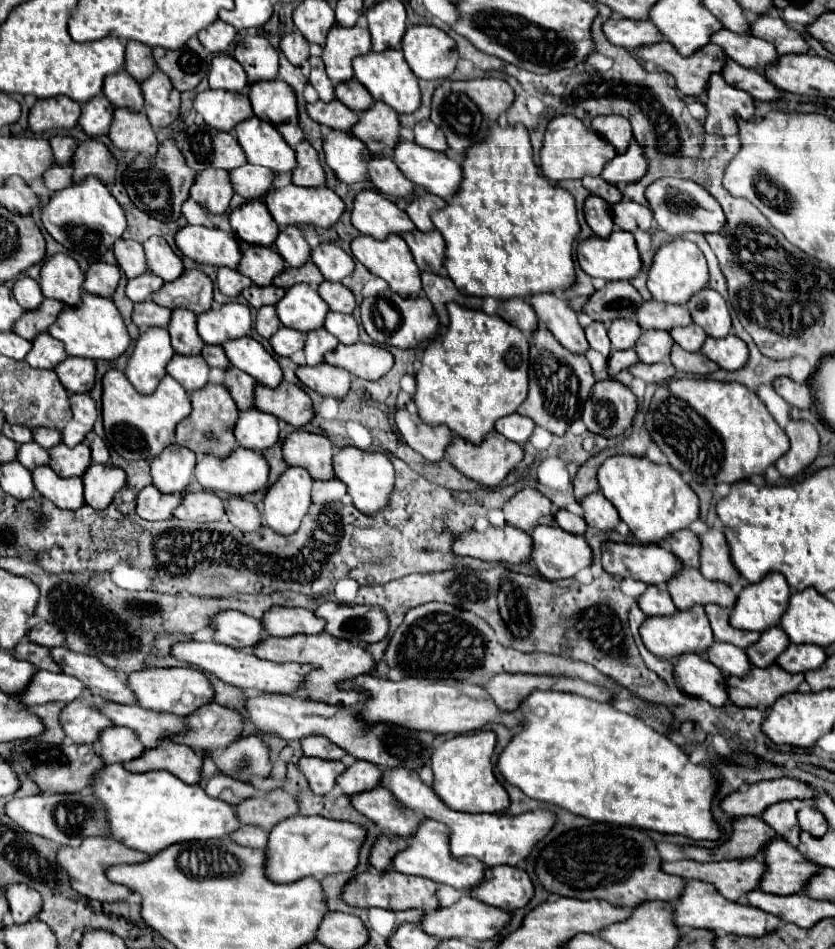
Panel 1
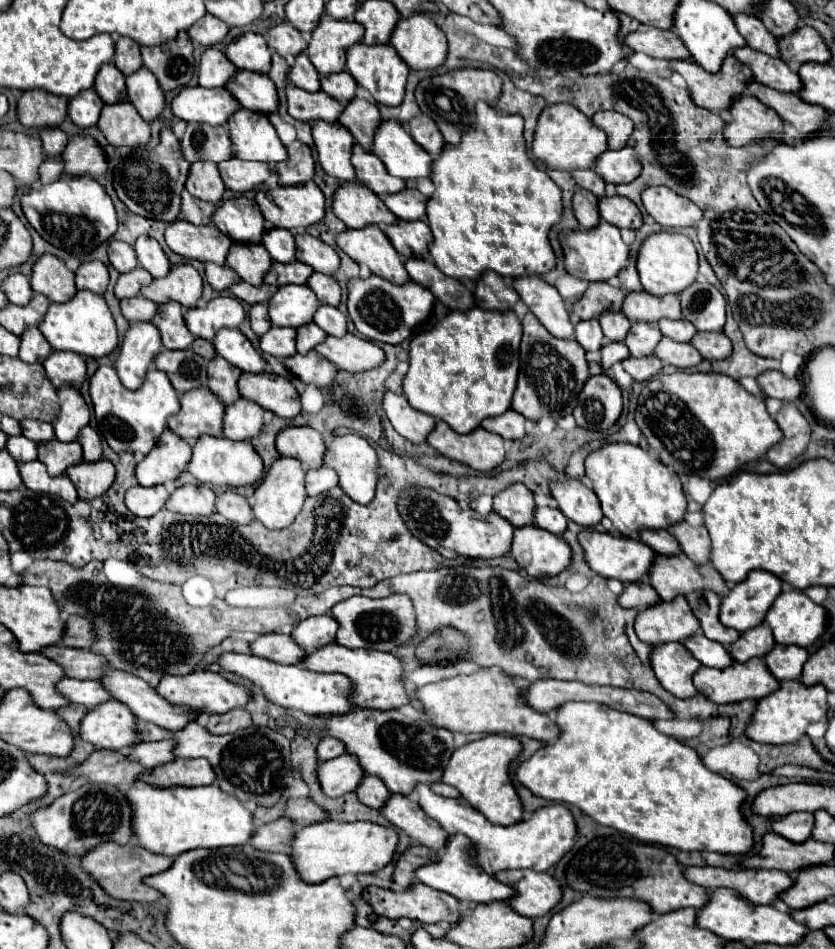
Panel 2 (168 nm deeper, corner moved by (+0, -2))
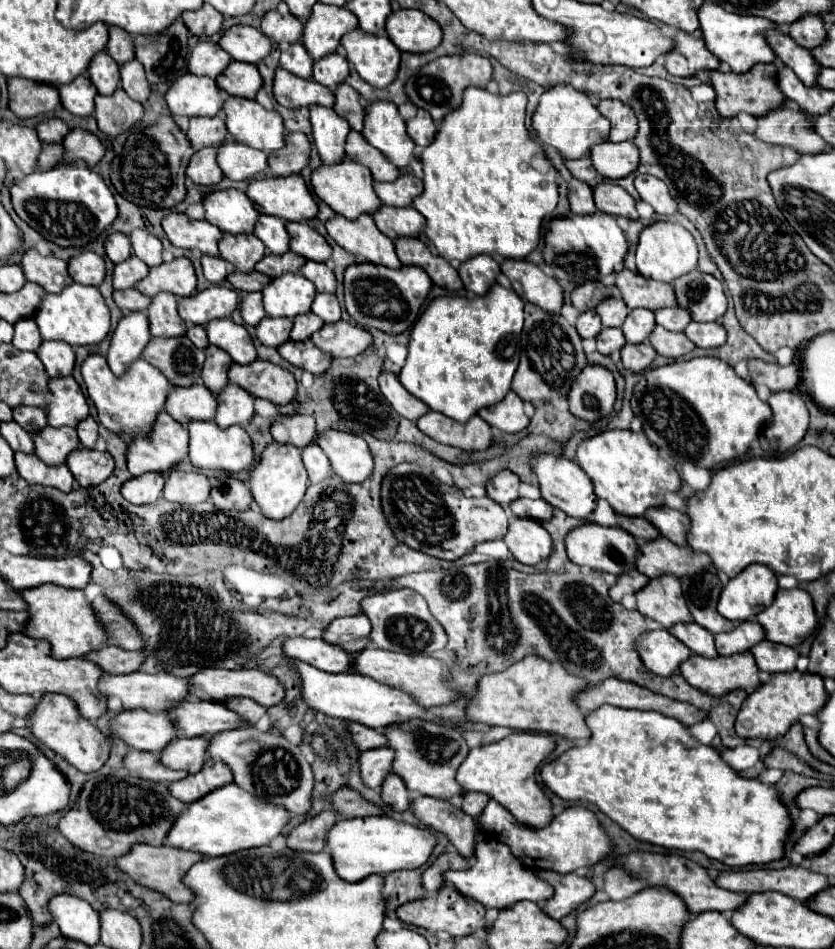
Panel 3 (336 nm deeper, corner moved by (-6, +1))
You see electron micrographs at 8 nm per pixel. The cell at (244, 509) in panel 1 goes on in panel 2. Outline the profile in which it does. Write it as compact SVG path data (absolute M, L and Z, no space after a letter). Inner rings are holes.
M232 489L224 491L224 493L218 493L216 513L224 515L226 519L230 519L230 521L234 521L238 525L246 525L246 523L250 523L254 519L248 499L242 497L240 493L232 491Z

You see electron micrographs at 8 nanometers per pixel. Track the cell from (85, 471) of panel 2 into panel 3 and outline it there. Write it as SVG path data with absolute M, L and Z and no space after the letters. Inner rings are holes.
M80 448L68 456L66 464L82 488L98 486L114 472L114 458L108 452L98 450Z

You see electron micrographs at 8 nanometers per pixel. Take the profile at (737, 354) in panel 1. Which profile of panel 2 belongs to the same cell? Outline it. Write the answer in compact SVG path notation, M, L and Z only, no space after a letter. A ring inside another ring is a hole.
M720 331L720 333L696 333L690 341L704 359L726 359L732 353L732 343L730 339Z

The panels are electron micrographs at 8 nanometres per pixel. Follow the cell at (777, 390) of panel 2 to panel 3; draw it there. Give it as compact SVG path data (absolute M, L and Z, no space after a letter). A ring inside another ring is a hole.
M750 360L748 370L754 384L764 384L772 392L794 390L798 384L798 368L794 364L780 366L780 364L768 364L762 360Z

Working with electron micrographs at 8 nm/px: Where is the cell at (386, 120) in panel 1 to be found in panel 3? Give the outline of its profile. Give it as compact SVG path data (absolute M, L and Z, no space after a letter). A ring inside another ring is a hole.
M338 84L338 88L334 90L334 96L336 96L336 102L334 102L336 114L346 118L352 130L362 132L364 116L366 116L366 108L360 102L362 96L348 84Z

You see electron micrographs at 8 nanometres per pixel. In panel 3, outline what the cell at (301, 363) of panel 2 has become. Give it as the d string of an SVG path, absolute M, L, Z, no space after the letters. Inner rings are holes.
M288 340L286 344L282 344L278 348L278 352L292 366L298 366L298 368L302 368L306 372L312 372L314 376L320 376L332 364L332 358L326 356L326 352L322 352L320 348L316 348L312 344L312 340L304 340L304 342Z

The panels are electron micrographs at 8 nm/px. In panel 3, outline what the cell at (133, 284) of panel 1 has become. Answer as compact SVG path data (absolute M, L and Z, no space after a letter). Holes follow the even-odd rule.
M132 256L130 260L116 264L116 268L114 268L114 288L116 290L134 288L134 284L144 280L146 276L148 276L148 266L142 260L138 260L136 256Z

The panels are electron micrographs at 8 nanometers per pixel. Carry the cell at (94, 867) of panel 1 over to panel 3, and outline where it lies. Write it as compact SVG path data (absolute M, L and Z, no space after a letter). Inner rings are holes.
M134 844L130 848L128 854L116 858L118 868L128 874L136 884L142 884L148 890L160 892L164 896L168 896L172 902L192 902L194 900L194 892L190 892L190 888L186 888L182 884L182 876L190 870L192 864L196 864L198 860L202 860L200 854L196 852L182 852L178 848L170 848L170 846L150 846L150 844Z

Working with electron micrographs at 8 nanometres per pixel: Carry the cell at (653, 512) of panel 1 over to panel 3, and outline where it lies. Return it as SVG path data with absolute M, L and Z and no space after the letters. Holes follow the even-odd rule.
M606 430L584 440L576 452L578 466L590 476L598 498L606 500L616 514L644 516L650 508L664 506L662 492L680 492L680 476L644 434L630 430Z

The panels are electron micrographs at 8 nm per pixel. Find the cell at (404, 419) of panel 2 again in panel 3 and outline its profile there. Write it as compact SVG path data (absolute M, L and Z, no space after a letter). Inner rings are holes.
M382 372L382 376L378 378L378 382L380 382L380 390L382 390L382 394L386 396L386 400L388 400L388 402L392 404L392 408L394 408L400 416L404 416L406 420L416 422L418 418L422 418L424 414L430 412L430 408L428 408L422 400L414 398L414 396L400 384L400 380L398 380L394 374Z

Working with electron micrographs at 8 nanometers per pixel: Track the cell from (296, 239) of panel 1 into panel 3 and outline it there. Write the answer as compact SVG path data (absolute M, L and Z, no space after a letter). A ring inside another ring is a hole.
M260 216L254 232L272 254L284 254L290 248L286 224L282 220L274 220L274 216Z

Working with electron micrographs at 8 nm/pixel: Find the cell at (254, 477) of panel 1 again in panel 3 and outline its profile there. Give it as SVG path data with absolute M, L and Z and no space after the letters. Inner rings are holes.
M190 422L188 432L190 432L190 462L196 468L222 470L222 472L230 472L230 474L254 468L256 458L254 458L252 440L242 426L222 430L214 422Z

